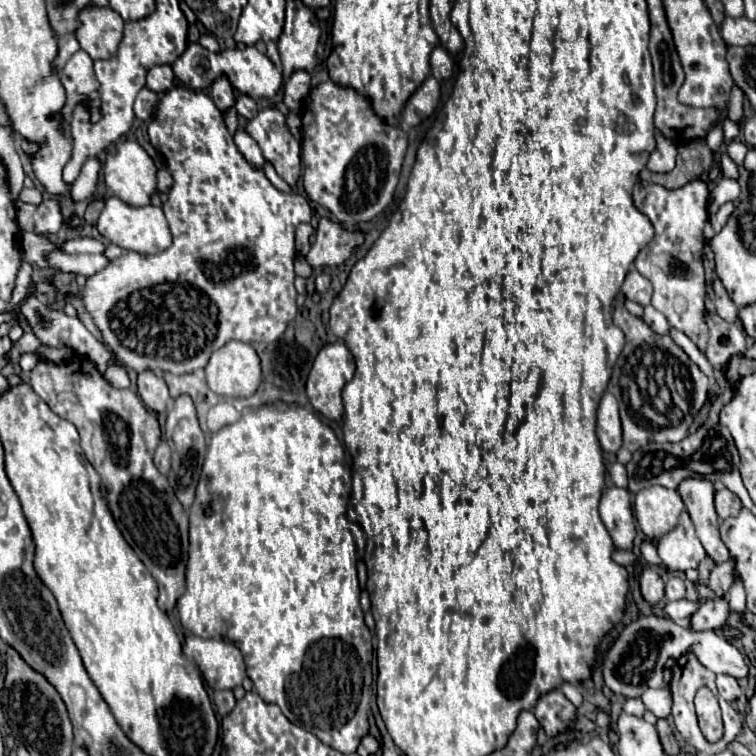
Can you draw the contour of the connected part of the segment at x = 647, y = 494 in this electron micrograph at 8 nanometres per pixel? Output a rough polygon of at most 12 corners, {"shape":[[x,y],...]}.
{"shape":[[676,490],[636,494],[634,514],[646,538],[670,532],[684,510]]}

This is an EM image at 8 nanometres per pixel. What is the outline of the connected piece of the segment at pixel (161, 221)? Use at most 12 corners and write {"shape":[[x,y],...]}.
{"shape":[[116,196],[98,218],[112,244],[158,254],[172,244],[162,208]]}

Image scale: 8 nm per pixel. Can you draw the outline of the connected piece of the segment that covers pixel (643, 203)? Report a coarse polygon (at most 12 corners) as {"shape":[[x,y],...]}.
{"shape":[[646,180],[634,204],[656,230],[634,266],[652,306],[706,350],[702,230],[708,184]]}

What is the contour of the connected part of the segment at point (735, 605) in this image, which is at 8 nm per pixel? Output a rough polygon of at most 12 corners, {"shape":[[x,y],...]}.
{"shape":[[738,578],[726,594],[732,612],[746,610],[746,590]]}

